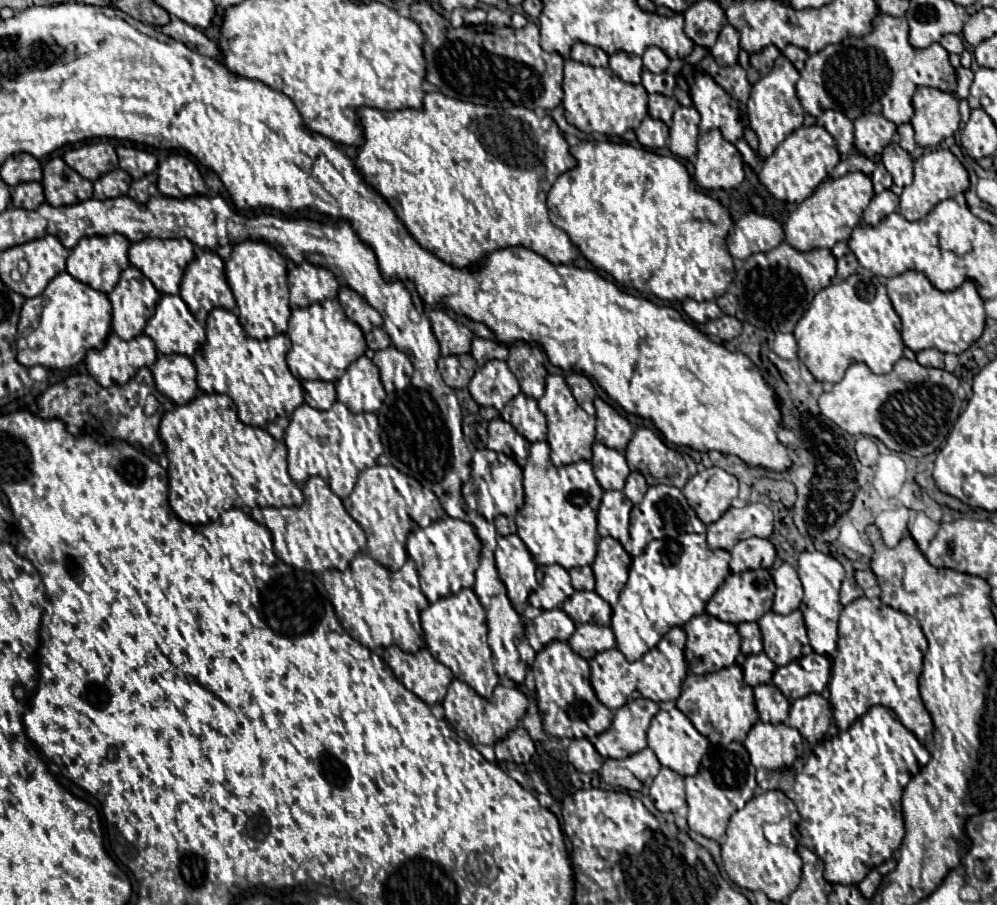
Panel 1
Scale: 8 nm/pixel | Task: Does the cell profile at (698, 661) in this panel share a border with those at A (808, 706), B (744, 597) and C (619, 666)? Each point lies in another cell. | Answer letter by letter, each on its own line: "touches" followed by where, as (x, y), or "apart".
A: apart
B: touches (720, 620)
C: touches (684, 648)

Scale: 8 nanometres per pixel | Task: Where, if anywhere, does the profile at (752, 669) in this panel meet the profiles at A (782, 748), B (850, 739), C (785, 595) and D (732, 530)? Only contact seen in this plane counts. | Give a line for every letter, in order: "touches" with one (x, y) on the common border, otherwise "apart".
A: apart
B: apart
C: apart
D: apart

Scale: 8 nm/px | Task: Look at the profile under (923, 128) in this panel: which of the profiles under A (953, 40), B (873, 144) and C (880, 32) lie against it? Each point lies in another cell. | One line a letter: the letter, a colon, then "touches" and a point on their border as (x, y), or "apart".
A: apart
B: apart
C: touches (927, 86)

